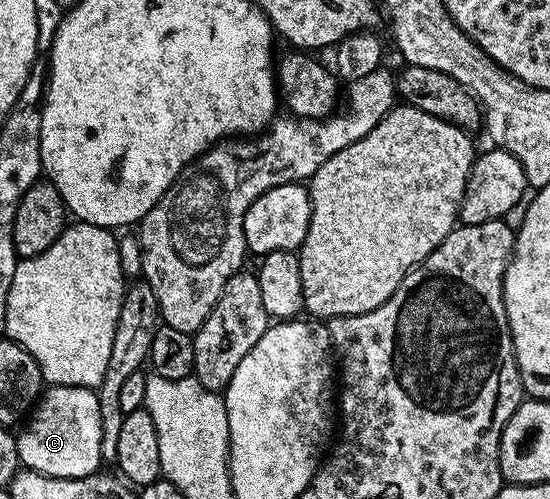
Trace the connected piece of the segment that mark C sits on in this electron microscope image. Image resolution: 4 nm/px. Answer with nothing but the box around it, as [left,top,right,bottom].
[16,384,103,479]

